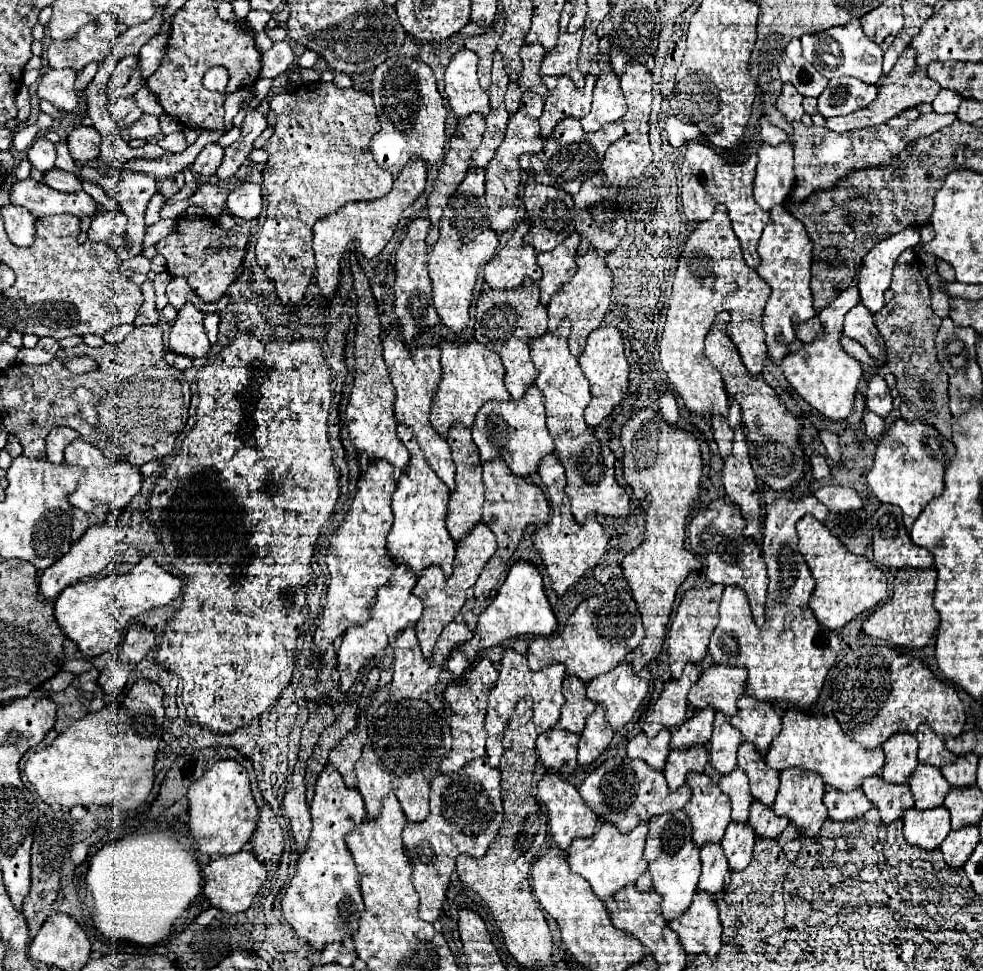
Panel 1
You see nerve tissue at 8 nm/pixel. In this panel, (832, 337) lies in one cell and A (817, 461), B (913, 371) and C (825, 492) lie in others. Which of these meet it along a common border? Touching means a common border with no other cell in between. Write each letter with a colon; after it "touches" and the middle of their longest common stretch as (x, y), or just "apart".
A: apart
B: apart
C: apart

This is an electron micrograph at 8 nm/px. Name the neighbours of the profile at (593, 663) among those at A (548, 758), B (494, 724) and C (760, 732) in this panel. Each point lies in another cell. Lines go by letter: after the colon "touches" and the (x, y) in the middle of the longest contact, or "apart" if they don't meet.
A: apart
B: touches (545, 666)
C: apart

